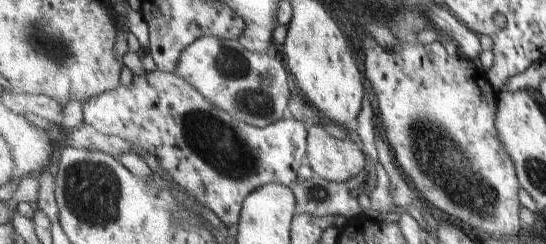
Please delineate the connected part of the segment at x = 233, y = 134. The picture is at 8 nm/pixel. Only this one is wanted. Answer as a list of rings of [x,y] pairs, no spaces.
[[[158,68],[134,76],[131,86],[119,86],[83,104],[83,120],[93,124],[98,132],[119,136],[156,155],[160,166],[173,176],[178,186],[197,203],[209,208],[226,226],[238,224],[244,202],[253,192],[267,184],[293,187],[302,167],[308,164],[309,127],[294,118],[286,117],[269,127],[255,127],[231,116],[225,108],[211,104],[193,84],[177,74]]]

